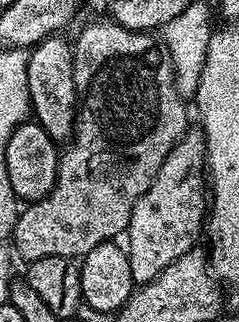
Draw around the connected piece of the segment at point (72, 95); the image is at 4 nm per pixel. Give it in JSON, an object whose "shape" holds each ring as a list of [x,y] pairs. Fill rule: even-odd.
{"shape":[[[59,34],[50,35],[31,48],[28,51],[28,68],[26,69],[26,85],[32,102],[31,114],[34,116],[35,122],[40,123],[42,129],[46,129],[46,133],[50,133],[50,137],[58,145],[63,144],[71,136],[74,130],[74,116],[76,113],[76,89],[72,86],[73,44],[69,40],[67,43],[66,40],[60,38],[64,37]]]}

